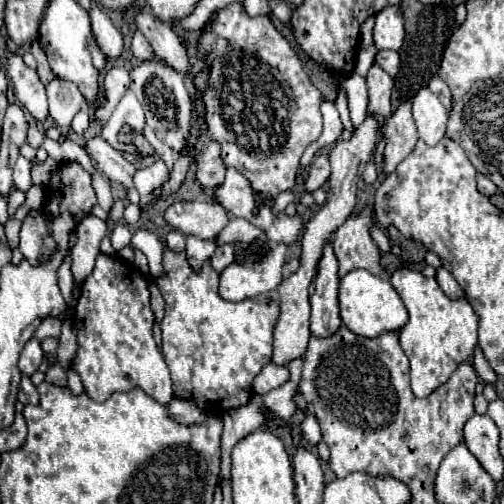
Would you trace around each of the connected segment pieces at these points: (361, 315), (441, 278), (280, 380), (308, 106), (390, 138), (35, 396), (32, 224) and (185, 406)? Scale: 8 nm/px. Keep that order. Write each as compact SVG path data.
M353 269L339 281L339 307L343 325L361 337L379 337L387 331L401 331L401 325L409 321L409 313L399 293L389 285L387 279L371 275L365 269Z
M439 267L437 269L437 283L441 285L441 289L445 291L445 295L447 297L451 297L451 299L459 299L459 297L463 297L463 291L461 291L461 287L459 287L459 283L455 281L455 277L447 271L447 269L443 269L443 267Z
M269 363L269 365L265 365L265 367L261 369L261 373L255 377L253 389L255 389L255 393L259 393L259 395L267 395L271 389L281 387L281 385L287 383L287 381L289 381L289 369L287 369L287 367L277 367L277 365Z
M231 3L213 13L211 21L201 29L197 53L199 59L205 59L205 67L209 69L209 83L203 93L209 139L221 145L221 159L225 161L225 167L235 167L253 185L257 205L277 199L279 193L295 187L299 159L305 147L321 135L321 93L309 81L293 47L273 27L271 19L265 15L249 17L243 3Z
M411 101L399 105L399 109L387 119L385 127L385 173L391 173L415 147L419 133L417 125L413 125Z
M23 375L21 379L21 389L19 389L19 401L23 405L31 403L31 405L37 405L39 401L39 393L37 393L37 387L31 383L31 379L27 375Z
M39 213L37 217L27 215L21 227L21 243L19 249L23 257L31 263L37 265L43 257L51 255L55 249L55 241L47 233L47 217L45 213Z
M173 399L169 405L169 415L179 421L179 423L185 423L185 425L191 425L191 423L201 423L205 419L205 413L201 409L197 409L197 405L193 405L191 401L181 401L181 399Z

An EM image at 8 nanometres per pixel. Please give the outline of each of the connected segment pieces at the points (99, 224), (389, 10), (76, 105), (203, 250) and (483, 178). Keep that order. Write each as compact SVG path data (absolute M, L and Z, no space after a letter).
M87 217L77 227L77 243L71 249L71 273L77 289L95 267L99 243L105 237L105 231L105 221L101 221L99 217Z
M399 5L385 7L381 13L375 15L375 29L373 29L373 43L379 49L393 49L399 51L403 45L405 37L405 27L403 27L403 13Z
M53 79L47 85L47 97L49 97L49 113L55 119L55 123L61 129L69 129L81 105L85 105L85 99L77 89L77 85L73 85L71 81Z
M193 235L187 237L187 259L189 259L189 265L199 271L201 265L215 253L217 249L217 241L211 239L211 241L203 241L203 239L197 239Z
M477 175L477 189L483 193L483 195L493 195L497 191L495 183L487 177L487 175Z

